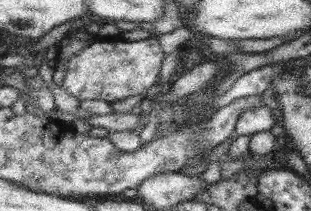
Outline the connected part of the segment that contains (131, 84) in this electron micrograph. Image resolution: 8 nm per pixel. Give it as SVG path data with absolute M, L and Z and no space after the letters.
M158 37L126 41L117 38L96 38L80 56L66 63L66 75L61 88L78 101L102 100L108 104L128 100L136 95L151 94L156 90L161 67L167 59Z

